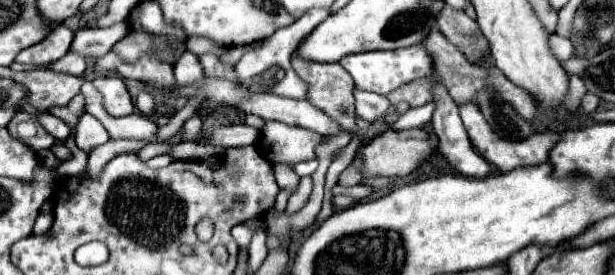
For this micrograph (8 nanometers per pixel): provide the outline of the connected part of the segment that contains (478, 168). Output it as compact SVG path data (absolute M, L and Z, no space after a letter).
M434 81L434 103L436 111L432 117L432 129L438 137L440 153L460 175L476 179L488 177L490 165L472 149L468 133L460 121L458 105L450 99L440 81Z

